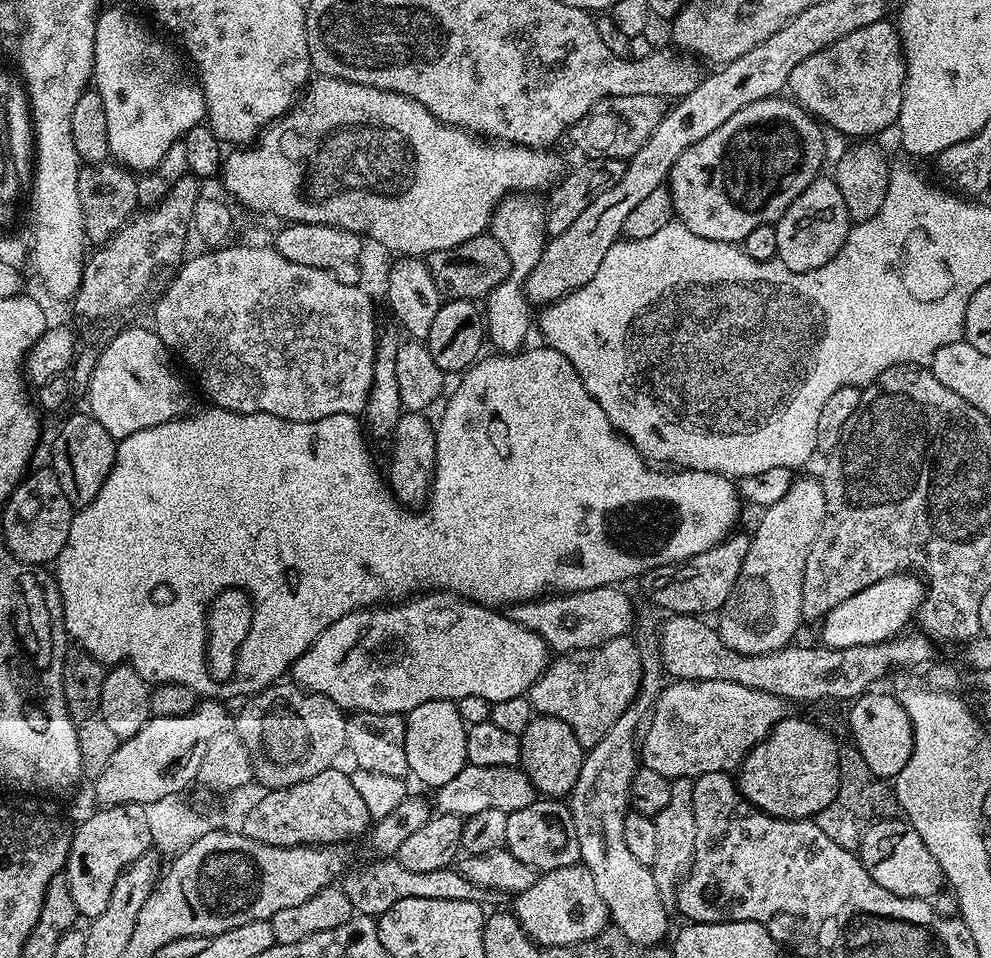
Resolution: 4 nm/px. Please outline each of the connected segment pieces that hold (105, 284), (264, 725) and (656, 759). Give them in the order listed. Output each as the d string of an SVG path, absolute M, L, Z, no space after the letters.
M184 174L168 189L159 208L137 211L136 215L108 241L87 257L82 282L74 297L75 315L88 324L112 324L120 320L144 295L163 264L181 263L188 244L188 232L193 231L194 206L202 198L201 181Z
M277 682L269 688L257 692L255 696L247 697L240 708L240 713L234 716L234 731L250 754L252 774L255 783L261 784L261 789L271 790L294 786L298 782L306 782L306 778L314 778L314 774L322 774L322 770L333 767L340 755L345 755L348 747L346 738L345 709L340 708L330 698L317 692L310 692L301 688L295 682Z
M678 680L665 683L652 708L651 719L643 729L642 739L639 741L639 759L643 767L662 774L670 781L683 776L695 778L715 772L731 773L739 769L754 746L761 744L770 735L773 726L789 715L788 708L789 701L783 697L742 686L738 682Z

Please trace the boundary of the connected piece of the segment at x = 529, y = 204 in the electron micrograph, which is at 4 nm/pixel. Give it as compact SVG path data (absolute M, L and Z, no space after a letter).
M513 194L503 198L493 213L490 225L491 235L502 243L506 256L510 259L510 274L486 298L484 306L486 315L486 332L489 341L497 347L497 351L511 354L525 345L525 338L534 322L532 304L524 292L524 284L529 274L541 260L541 254L548 241L547 228L544 225L545 211L532 202L531 197L524 194Z

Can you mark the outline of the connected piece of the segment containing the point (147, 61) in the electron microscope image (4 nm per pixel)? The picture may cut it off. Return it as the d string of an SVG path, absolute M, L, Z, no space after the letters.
M105 7L103 11L96 17L96 33L94 34L94 66L92 67L92 75L94 77L94 90L99 93L103 100L103 106L106 110L107 120L107 134L108 134L108 150L111 159L117 164L124 165L125 168L131 170L136 174L143 174L159 169L160 163L168 156L168 151L172 147L179 145L185 134L193 128L198 126L205 119L206 113L204 110L204 92L201 90L199 83L184 69L185 61L175 56L138 17L132 12L127 12L124 8L108 8Z

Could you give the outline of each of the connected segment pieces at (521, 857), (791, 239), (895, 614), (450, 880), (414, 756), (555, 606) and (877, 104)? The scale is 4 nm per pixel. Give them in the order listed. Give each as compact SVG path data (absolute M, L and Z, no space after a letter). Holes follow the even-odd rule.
M537 798L523 810L508 813L504 848L514 854L518 862L526 862L526 866L536 869L537 873L581 863L574 818L563 799Z
M818 178L782 214L774 227L777 232L776 255L781 264L795 272L813 272L830 262L842 250L848 237L850 221L846 202L842 202L842 190L838 190L835 179Z
M898 572L882 578L882 582L874 582L874 586L866 586L866 590L854 594L854 598L846 598L846 602L834 606L834 610L822 618L819 643L826 648L845 648L874 646L878 642L893 640L911 625L908 624L911 620L913 623L925 591L925 581L916 574Z
M380 858L375 862L377 864L372 864L369 868L349 871L342 880L346 898L350 898L353 909L361 916L378 918L386 910L390 910L394 902L402 902L402 898L446 898L480 902L486 896L485 889L470 882L452 866L429 872L408 872L395 858Z
M431 699L422 702L405 715L404 733L406 734L406 760L408 771L429 789L435 790L450 782L459 770L467 764L466 734L467 723L458 710L459 705L453 700Z
M620 586L591 588L581 592L556 594L535 602L513 604L510 615L526 630L538 634L547 642L553 653L577 652L594 646L602 646L619 636L629 635L632 628L632 600ZM552 599L552 600L548 600ZM572 604L572 616L560 616ZM632 628L632 629L631 629Z
M883 19L838 38L826 50L810 54L806 62L798 62L788 79L787 91L795 103L829 129L856 136L852 138L876 138L900 119L905 74L900 33L895 23Z

